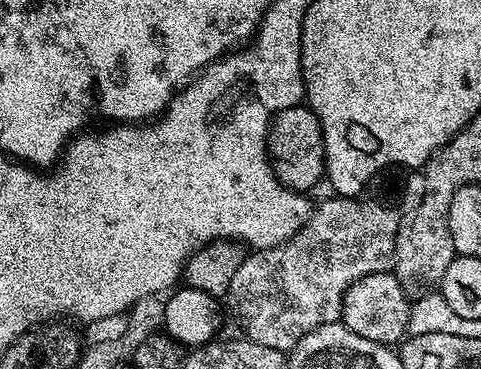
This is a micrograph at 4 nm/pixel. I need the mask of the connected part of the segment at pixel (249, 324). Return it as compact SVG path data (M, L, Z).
M340 195L330 196L330 201L325 201L321 206L314 208L310 212L309 220L305 222L305 226L300 229L289 241L284 241L282 245L276 245L270 249L258 249L250 252L242 260L235 275L231 277L229 283L227 297L233 300L233 309L237 312L237 317L241 320L241 329L246 338L255 343L263 343L263 347L275 347L282 351L291 351L299 343L299 339L303 339L303 335L307 335L311 331L315 331L321 325L331 325L341 321L341 304L345 298L347 290L353 286L359 279L363 279L372 273L388 273L390 250L392 249L392 242L390 241L391 227L387 227L385 222L380 222L379 215L373 213L368 206L362 208L357 201L357 197L343 197Z

